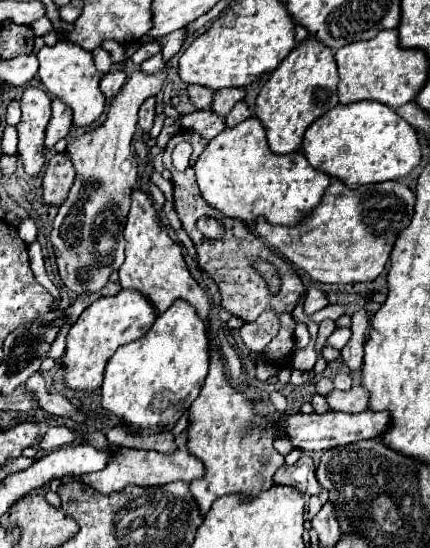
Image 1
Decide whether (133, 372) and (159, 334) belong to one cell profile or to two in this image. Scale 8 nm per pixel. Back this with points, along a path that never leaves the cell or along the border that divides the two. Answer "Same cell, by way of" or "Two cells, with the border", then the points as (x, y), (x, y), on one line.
Same cell, by way of (154, 362)

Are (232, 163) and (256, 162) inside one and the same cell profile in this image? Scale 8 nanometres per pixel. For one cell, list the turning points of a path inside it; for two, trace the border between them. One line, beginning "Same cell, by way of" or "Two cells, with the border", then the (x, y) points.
Same cell, by way of (237, 158)

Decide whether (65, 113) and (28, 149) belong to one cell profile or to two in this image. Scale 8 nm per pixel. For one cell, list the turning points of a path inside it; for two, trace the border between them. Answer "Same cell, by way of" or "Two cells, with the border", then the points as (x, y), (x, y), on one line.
Two cells, with the border (46, 148), (45, 136), (47, 126), (49, 125), (49, 122), (52, 118), (52, 101)

